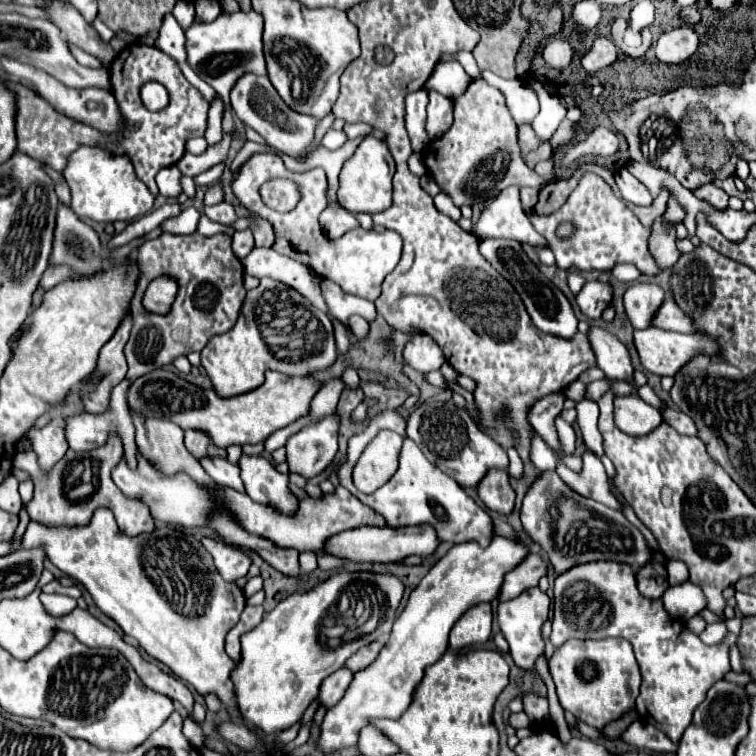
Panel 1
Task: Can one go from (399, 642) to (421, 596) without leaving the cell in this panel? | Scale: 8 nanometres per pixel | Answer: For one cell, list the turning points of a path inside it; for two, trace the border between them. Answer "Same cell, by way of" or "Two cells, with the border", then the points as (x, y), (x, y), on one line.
Same cell, by way of (410, 619)

